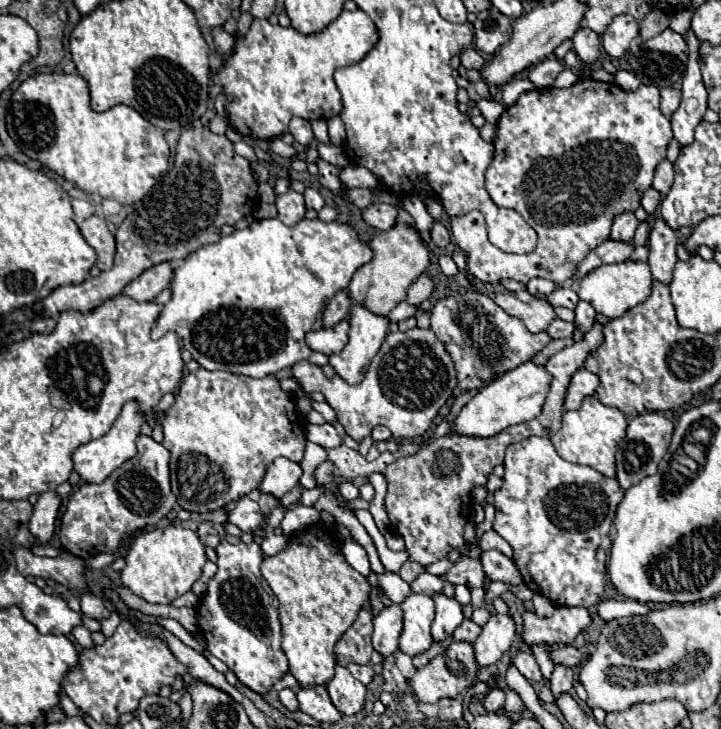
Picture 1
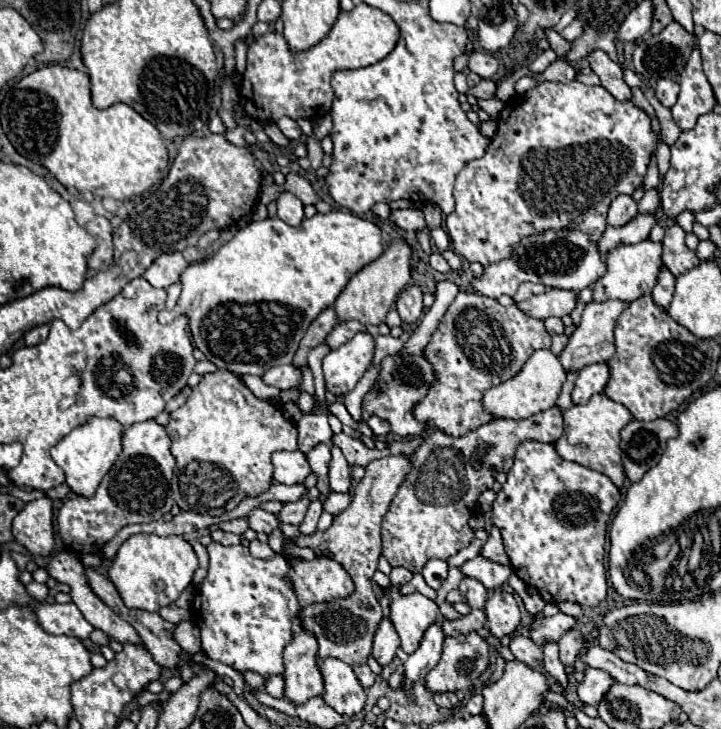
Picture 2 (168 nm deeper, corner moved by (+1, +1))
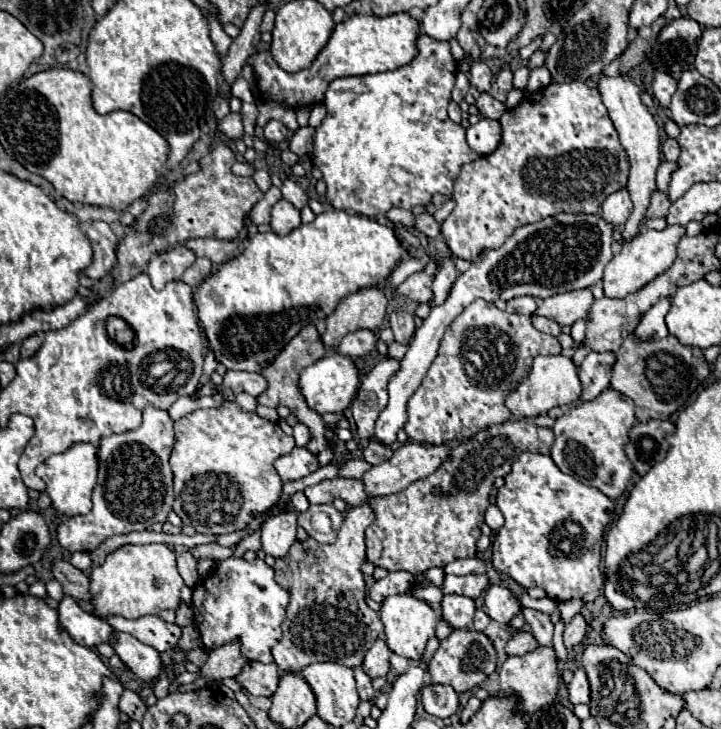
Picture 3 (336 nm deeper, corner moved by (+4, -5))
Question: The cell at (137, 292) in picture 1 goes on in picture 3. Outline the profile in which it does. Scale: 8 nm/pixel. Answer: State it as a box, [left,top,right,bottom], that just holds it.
[148,245,196,289]

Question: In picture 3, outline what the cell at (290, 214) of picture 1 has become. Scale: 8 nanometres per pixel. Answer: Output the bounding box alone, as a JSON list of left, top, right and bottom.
[272,199,300,235]

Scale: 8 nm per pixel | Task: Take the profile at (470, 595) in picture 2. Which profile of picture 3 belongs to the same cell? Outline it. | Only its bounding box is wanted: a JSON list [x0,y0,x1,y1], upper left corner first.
[442,595,476,629]

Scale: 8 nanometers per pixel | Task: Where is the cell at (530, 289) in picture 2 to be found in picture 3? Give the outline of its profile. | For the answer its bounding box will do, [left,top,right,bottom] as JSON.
[506,297,536,315]

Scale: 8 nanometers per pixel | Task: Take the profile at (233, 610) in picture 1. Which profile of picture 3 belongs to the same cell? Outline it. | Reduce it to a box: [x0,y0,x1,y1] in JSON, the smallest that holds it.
[192,557,290,663]

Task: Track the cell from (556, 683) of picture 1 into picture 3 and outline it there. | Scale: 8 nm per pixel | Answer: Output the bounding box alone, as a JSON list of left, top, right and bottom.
[564,615,586,649]

